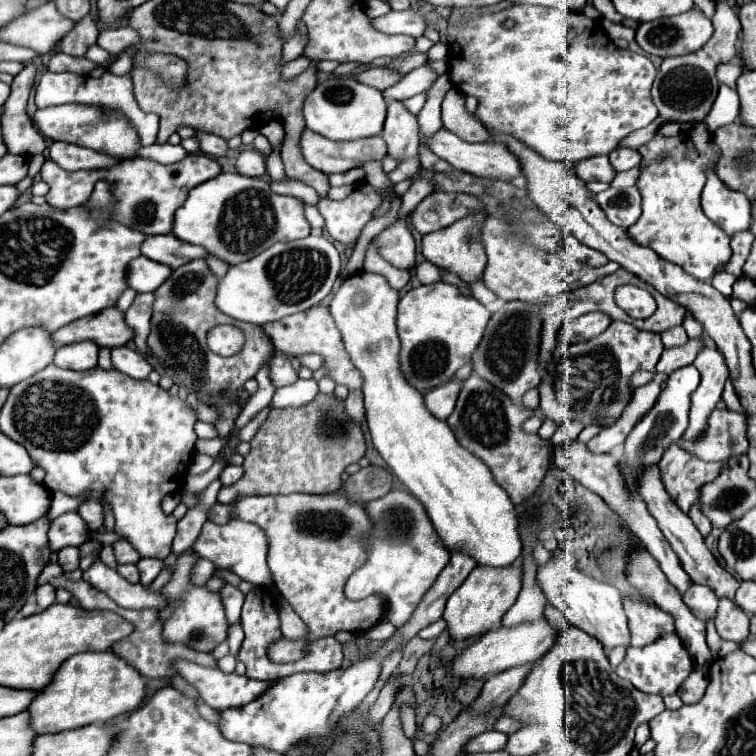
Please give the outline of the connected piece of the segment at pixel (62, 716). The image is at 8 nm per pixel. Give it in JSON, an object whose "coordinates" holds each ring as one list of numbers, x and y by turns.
{"coordinates":[[82,652,62,662,52,682,30,702,30,728,36,734,64,732,88,724,106,724,108,720,132,712,144,700,144,678,112,652]]}

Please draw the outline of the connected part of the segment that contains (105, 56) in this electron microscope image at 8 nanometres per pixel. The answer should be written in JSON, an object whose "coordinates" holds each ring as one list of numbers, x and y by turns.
{"coordinates":[[94,44,92,48,88,48,86,58,92,60,94,64,100,64,100,66,104,66,104,68,110,68,110,58,112,58,112,56,110,56,104,48,100,48,98,44]]}

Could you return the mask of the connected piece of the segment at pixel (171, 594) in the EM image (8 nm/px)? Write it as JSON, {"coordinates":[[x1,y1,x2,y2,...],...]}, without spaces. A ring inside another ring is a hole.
{"coordinates":[[194,552,178,556,178,564,174,568,174,582,170,580,162,592,168,592,168,600,176,602,180,600,180,606,174,610,174,614,164,622,164,640,182,642,198,652,212,652,228,634,228,622,224,616,224,606,218,592,210,592,206,586,192,586,190,582,190,570,198,556]]}

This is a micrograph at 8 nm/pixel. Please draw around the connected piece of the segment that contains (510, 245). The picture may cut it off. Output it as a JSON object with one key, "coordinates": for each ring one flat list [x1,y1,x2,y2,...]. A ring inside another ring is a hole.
{"coordinates":[[520,210,514,212,512,216,516,216,518,220,510,220,508,216,488,216,486,224,484,224,484,232,482,232,482,242,486,246,486,254,488,254,488,264,484,270,484,284,502,300,524,300,528,304,546,304,552,302,558,294,566,292,566,290,574,290,574,288,584,288,604,276,608,276,610,272,618,270,620,266,616,262,608,262,602,268,594,268,594,266,584,266,582,262,574,260,572,256,568,256,566,248,564,248,564,232,560,228,556,228,546,216,542,216,540,210],[520,232,526,236,528,244,518,242,512,234]]}

